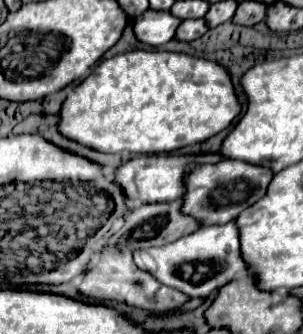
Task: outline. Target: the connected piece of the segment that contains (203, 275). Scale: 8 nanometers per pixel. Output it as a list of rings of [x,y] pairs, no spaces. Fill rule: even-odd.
[[[234,221],[228,225],[202,227],[186,237],[180,237],[170,245],[140,251],[138,263],[142,269],[150,271],[162,285],[178,289],[188,297],[208,297],[212,291],[232,281],[232,277],[246,271],[244,259],[240,257],[240,241]],[[148,259],[152,261],[148,263]]]

